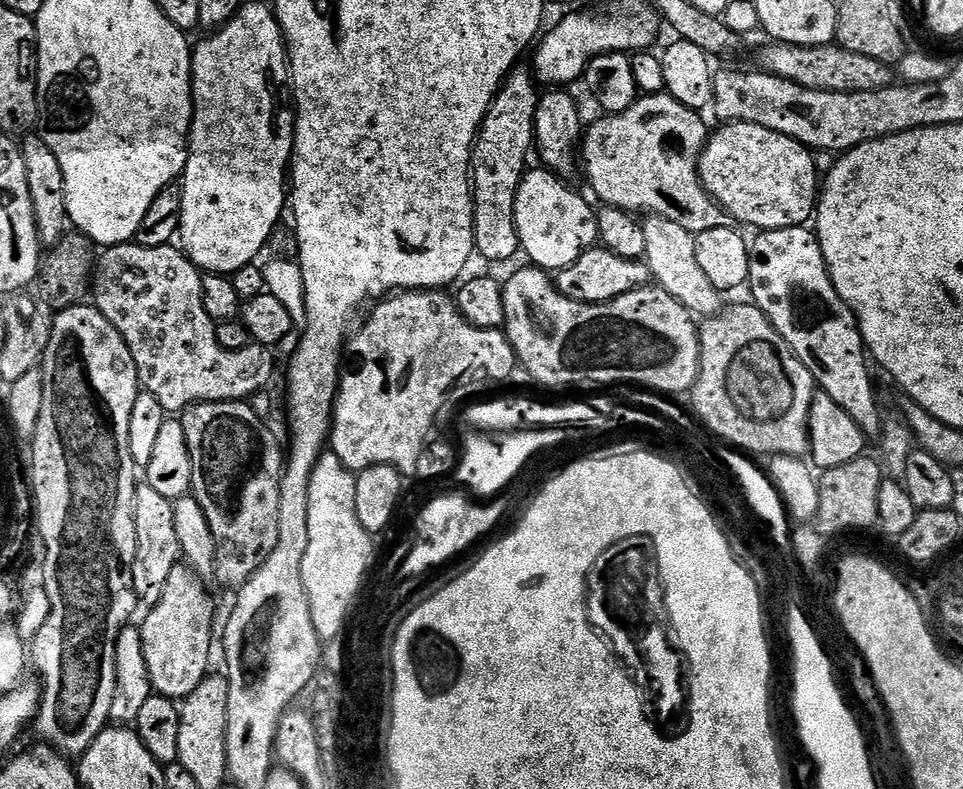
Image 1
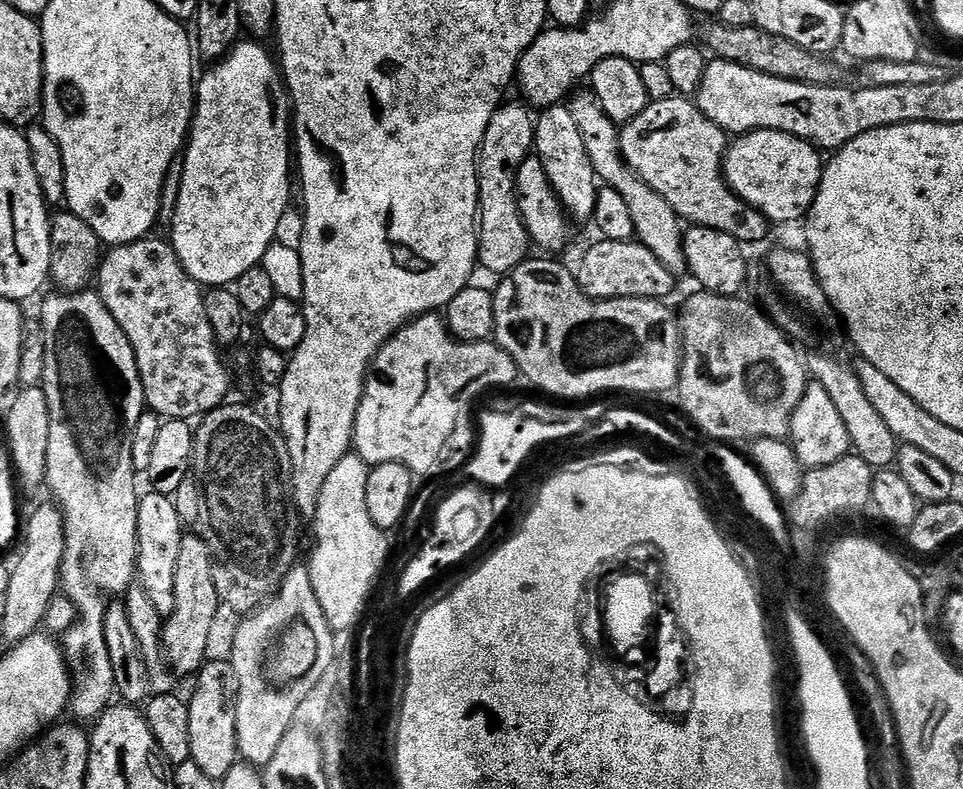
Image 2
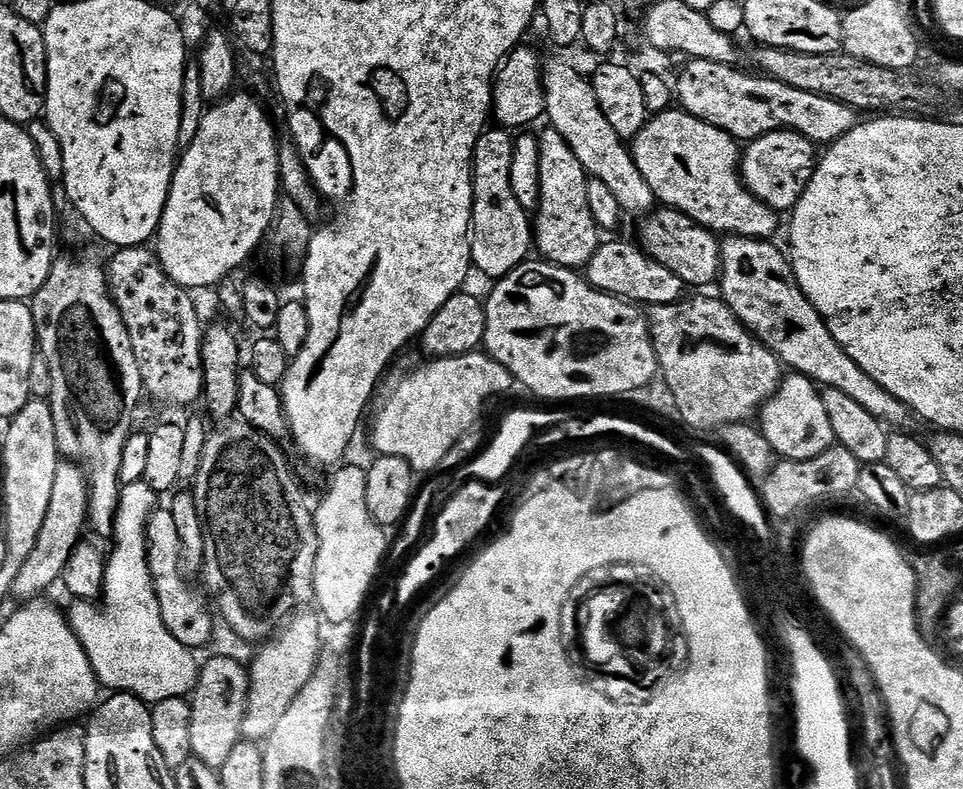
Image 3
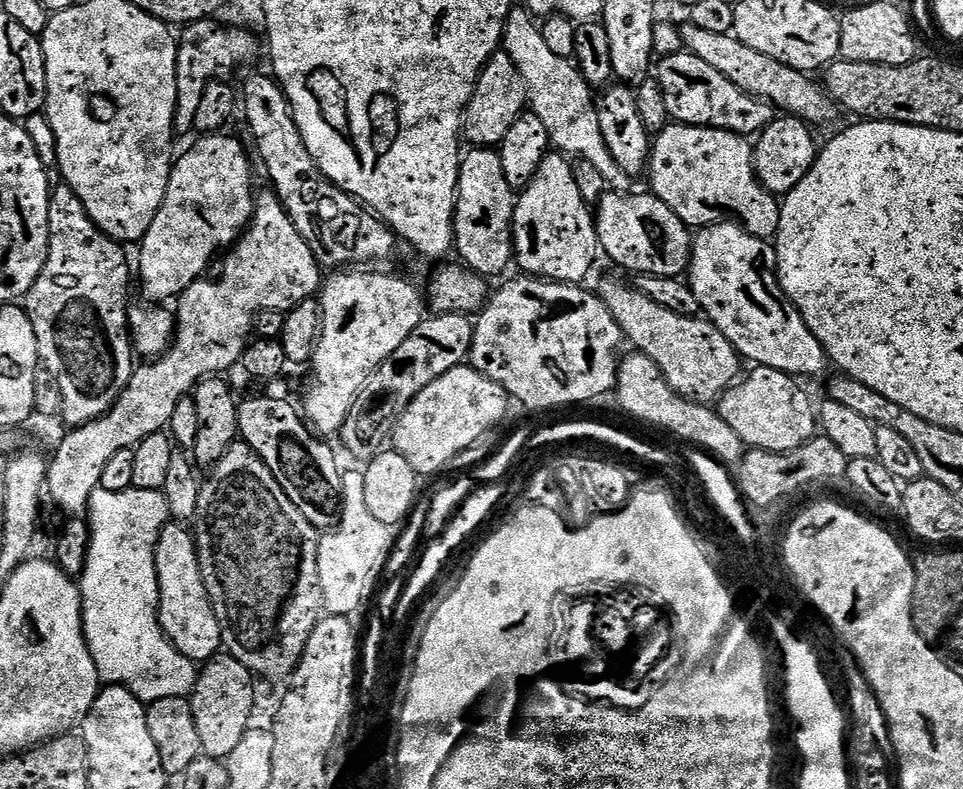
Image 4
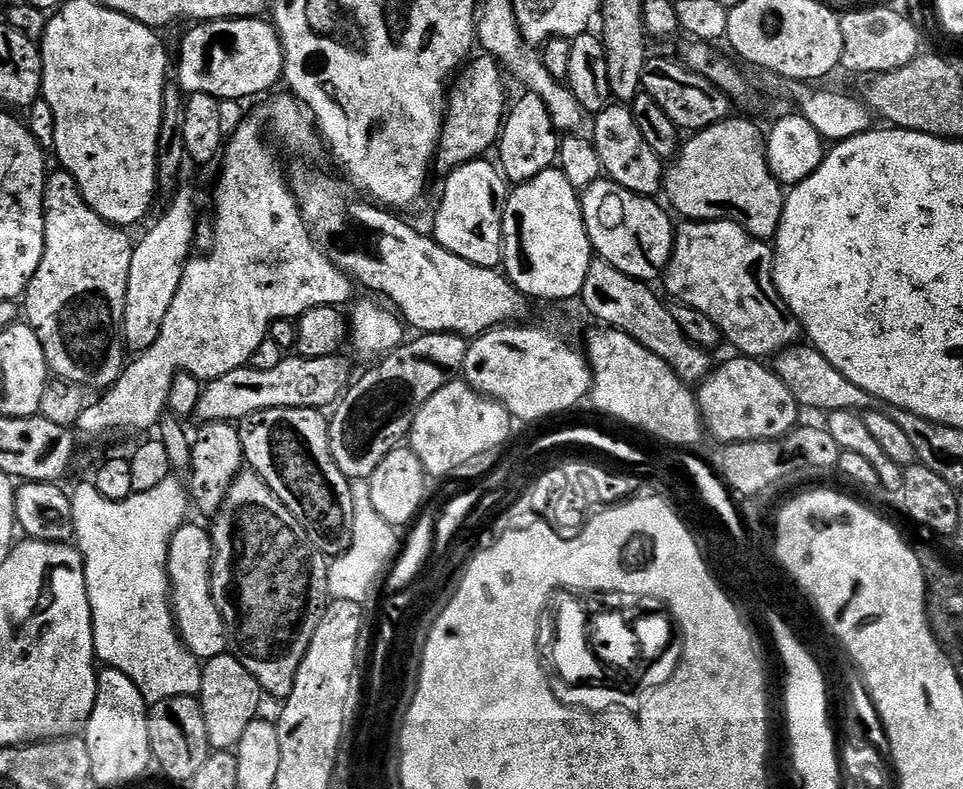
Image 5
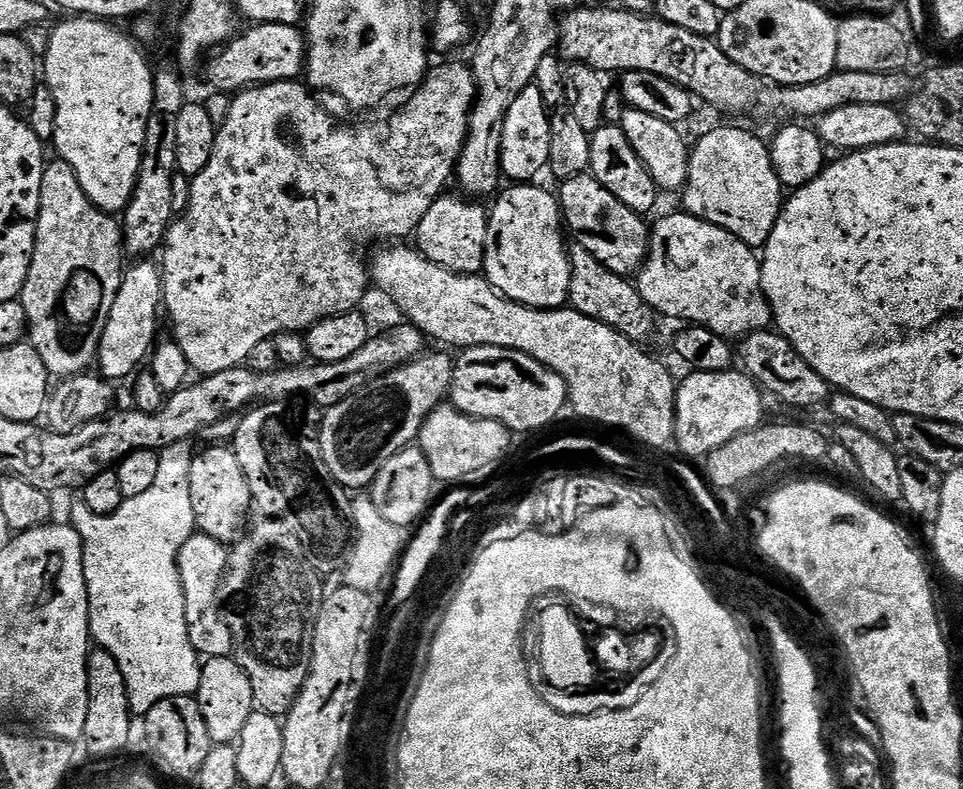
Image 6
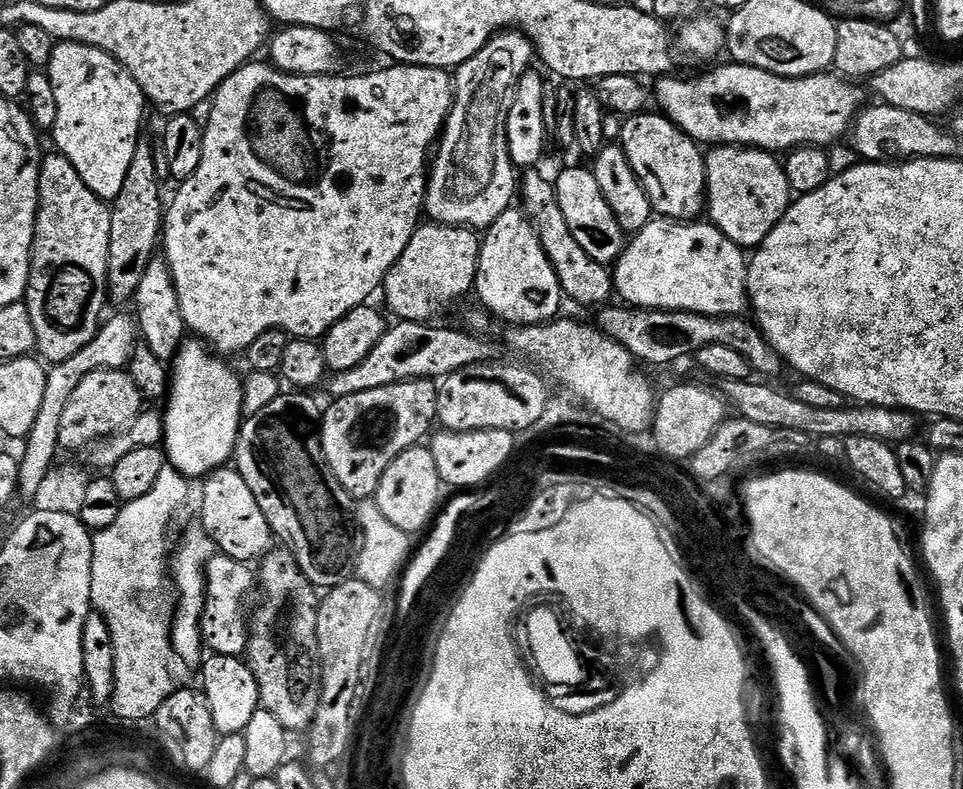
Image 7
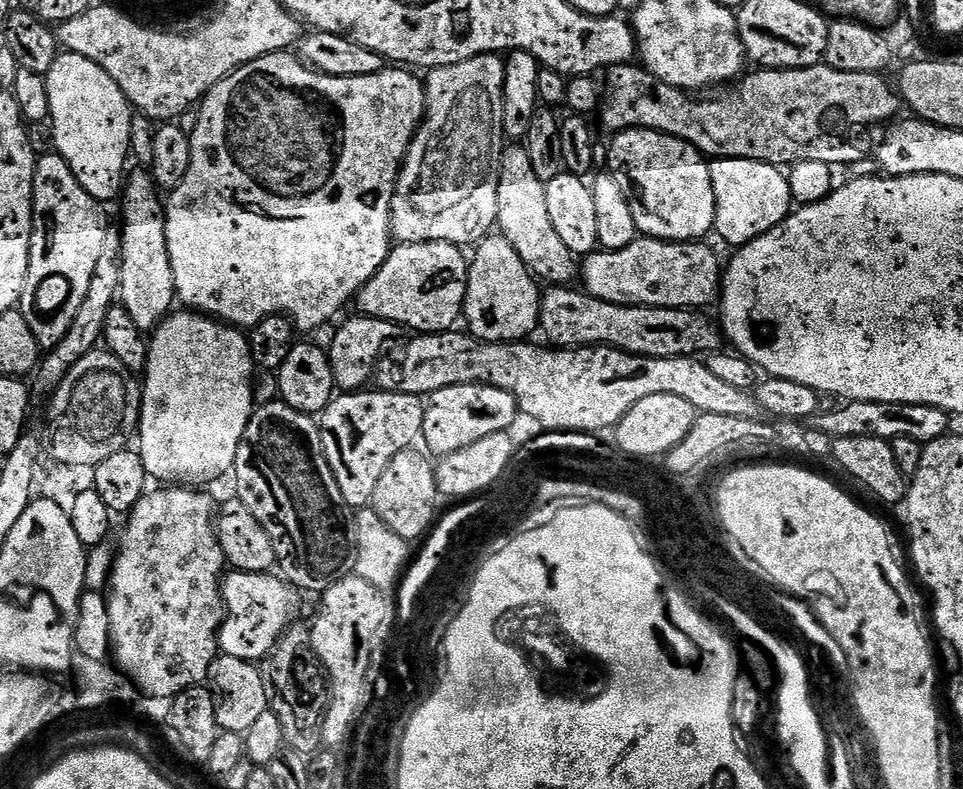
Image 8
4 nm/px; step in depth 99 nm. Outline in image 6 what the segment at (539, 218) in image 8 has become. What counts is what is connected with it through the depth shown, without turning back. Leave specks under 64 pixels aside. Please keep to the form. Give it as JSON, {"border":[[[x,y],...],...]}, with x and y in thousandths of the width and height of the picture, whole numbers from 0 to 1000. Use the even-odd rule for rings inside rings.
{"border":[[[595,313],[592,323],[594,326],[594,361],[590,369],[590,378],[593,389],[642,418],[650,428],[669,433],[669,430],[680,418],[683,401],[669,381],[659,359],[653,351],[643,350],[638,342],[625,337],[625,332],[606,314]]]}

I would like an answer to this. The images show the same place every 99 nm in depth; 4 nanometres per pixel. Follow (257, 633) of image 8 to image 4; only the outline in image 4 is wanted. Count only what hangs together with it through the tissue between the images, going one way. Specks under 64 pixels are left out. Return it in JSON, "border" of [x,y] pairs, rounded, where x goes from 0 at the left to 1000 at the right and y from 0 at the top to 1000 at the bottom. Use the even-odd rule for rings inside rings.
{"border":[[[175,662],[167,672],[162,692],[162,726],[166,739],[166,792],[170,802],[184,824],[194,837],[200,839],[215,839],[224,835],[235,811],[235,801],[231,795],[231,787],[224,779],[224,771],[216,755],[212,729],[208,721],[208,696],[202,678],[194,674],[192,665],[187,662]]]}

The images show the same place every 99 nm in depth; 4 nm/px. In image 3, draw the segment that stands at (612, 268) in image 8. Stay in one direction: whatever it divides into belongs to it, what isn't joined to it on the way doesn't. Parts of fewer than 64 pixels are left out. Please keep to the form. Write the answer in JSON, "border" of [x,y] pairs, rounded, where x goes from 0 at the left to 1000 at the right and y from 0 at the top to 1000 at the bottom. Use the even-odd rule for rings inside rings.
{"border":[[[756,299],[748,311],[747,374],[774,416],[789,431],[811,460],[826,473],[839,477],[848,488],[882,501],[917,536],[937,542],[947,525],[914,489],[866,432],[857,406],[828,362],[819,326],[793,304]]]}

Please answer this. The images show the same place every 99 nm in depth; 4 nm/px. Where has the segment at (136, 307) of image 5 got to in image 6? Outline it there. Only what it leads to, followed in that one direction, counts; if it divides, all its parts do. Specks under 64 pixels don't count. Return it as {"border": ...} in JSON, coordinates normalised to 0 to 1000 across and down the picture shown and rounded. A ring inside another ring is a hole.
{"border":[[[158,332],[138,333],[141,336],[138,340],[136,336],[130,343],[129,356],[125,359],[123,373],[118,378],[118,388],[114,388],[114,403],[110,408],[102,447],[103,475],[113,484],[129,482],[133,475],[136,478],[146,465],[144,461],[155,455],[164,431],[162,409],[165,408],[166,401],[168,406],[170,352],[163,336],[161,340],[154,333]]]}

